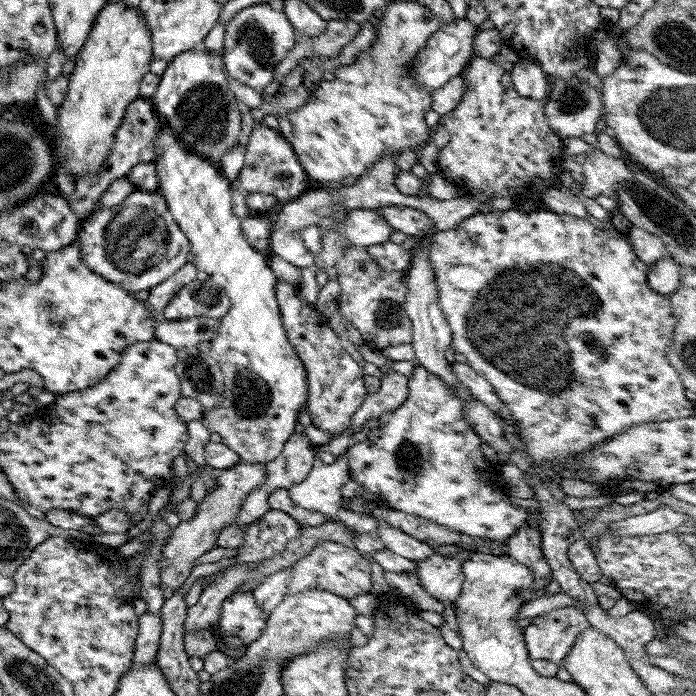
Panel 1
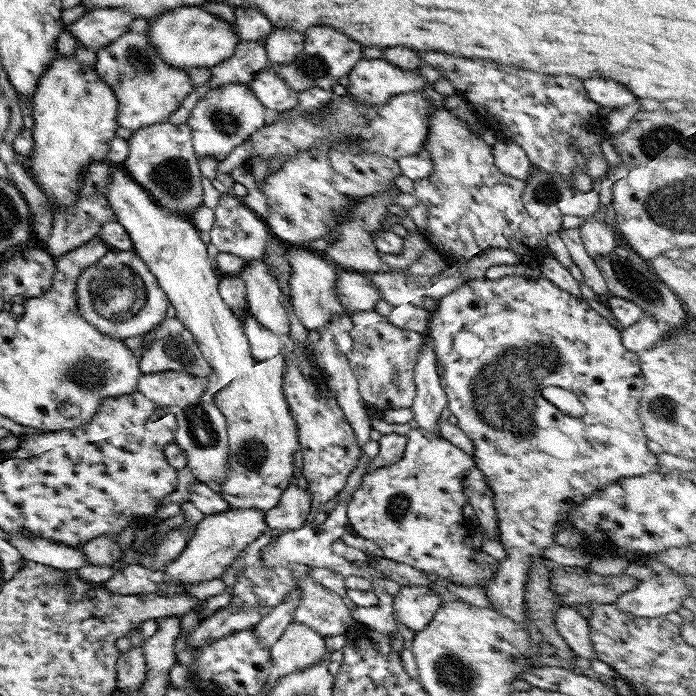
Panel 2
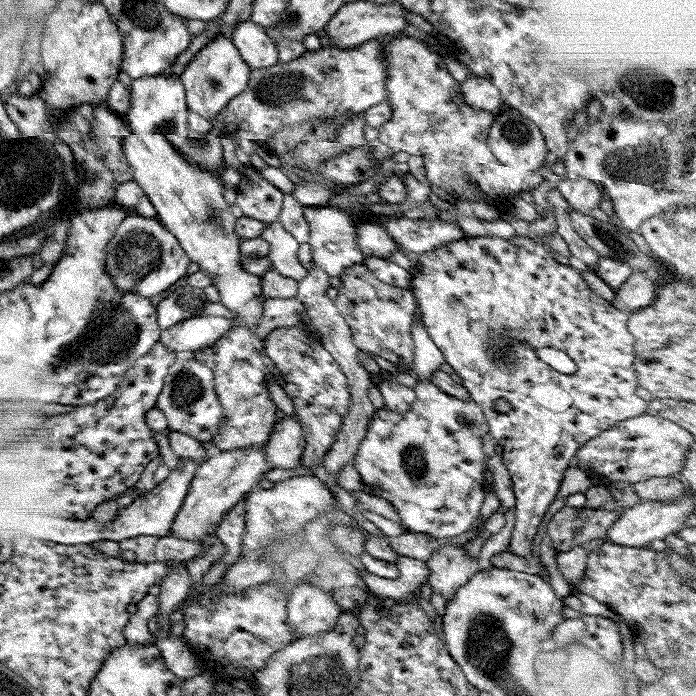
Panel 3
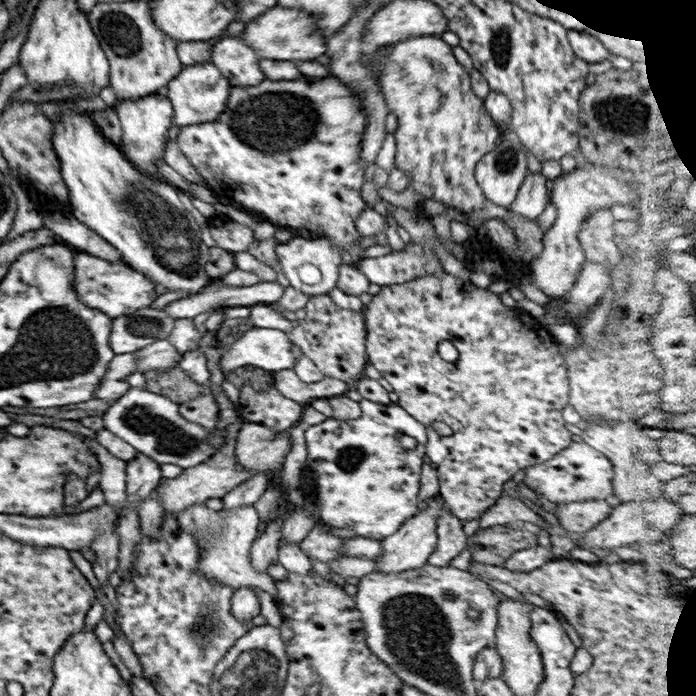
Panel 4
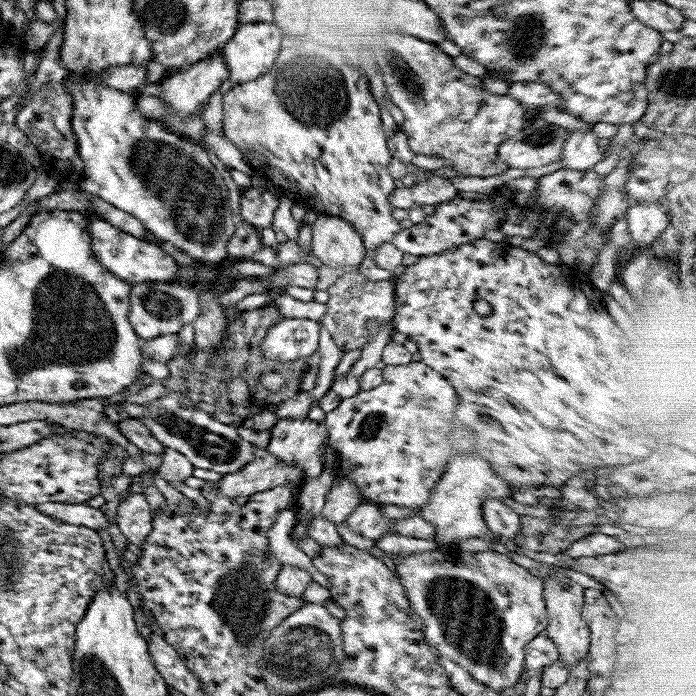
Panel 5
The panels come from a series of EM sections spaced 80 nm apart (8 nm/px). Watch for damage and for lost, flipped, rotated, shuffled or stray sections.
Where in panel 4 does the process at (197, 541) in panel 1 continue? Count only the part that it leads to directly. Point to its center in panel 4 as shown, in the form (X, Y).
(218, 476)

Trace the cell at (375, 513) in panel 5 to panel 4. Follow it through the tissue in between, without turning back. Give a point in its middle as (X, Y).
(318, 545)

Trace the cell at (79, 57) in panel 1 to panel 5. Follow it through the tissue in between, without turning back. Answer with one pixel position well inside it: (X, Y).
(101, 34)

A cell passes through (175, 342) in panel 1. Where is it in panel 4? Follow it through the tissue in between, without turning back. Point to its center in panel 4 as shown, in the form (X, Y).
(155, 358)

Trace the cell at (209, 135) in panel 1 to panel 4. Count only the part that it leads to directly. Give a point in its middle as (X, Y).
(144, 126)

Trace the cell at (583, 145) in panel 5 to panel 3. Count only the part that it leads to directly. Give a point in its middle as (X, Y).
(583, 195)

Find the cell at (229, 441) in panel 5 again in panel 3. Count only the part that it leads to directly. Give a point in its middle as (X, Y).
(187, 392)

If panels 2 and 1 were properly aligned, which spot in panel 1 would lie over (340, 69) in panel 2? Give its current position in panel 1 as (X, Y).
(376, 2)

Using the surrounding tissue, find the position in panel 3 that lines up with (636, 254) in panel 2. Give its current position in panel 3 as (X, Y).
(623, 219)

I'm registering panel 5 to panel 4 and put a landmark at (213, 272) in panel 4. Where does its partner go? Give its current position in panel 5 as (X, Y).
(238, 249)

